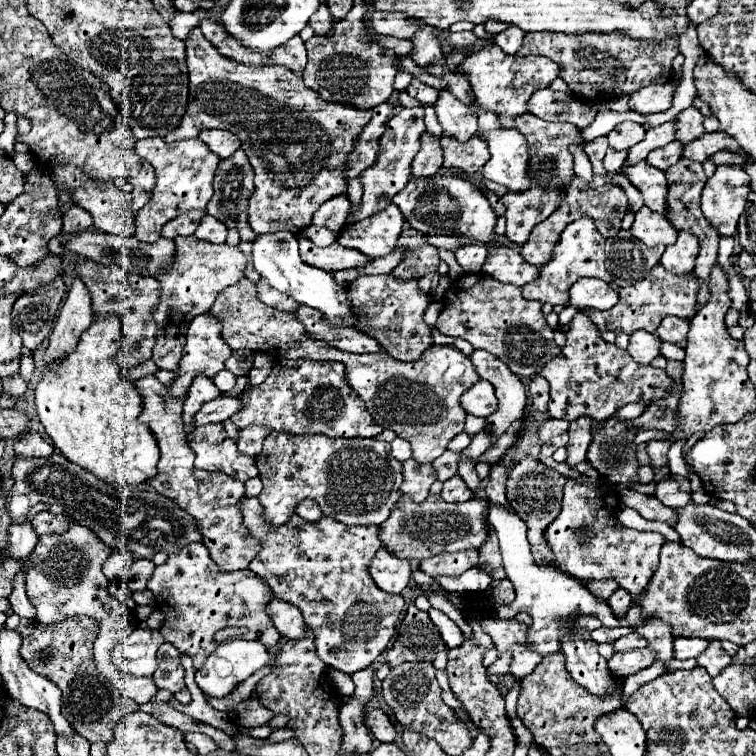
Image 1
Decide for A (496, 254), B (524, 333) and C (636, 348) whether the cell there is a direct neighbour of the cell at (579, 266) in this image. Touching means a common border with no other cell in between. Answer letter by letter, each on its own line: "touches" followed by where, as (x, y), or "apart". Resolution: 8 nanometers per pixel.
A: touches (534, 279)
B: touches (529, 299)
C: apart

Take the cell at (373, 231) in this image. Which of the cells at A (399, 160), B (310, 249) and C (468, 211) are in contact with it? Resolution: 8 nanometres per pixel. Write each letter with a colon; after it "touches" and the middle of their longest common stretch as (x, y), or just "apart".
A: touches (369, 215)
B: touches (354, 249)
C: touches (400, 212)

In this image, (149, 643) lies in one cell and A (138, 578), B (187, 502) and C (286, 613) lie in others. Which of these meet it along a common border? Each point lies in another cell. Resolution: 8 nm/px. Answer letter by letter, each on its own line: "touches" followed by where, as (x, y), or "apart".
A: apart
B: apart
C: apart

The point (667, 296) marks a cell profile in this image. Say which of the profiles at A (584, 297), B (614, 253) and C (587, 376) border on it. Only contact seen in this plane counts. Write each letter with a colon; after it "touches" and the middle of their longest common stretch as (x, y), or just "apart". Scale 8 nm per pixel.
A: touches (606, 309)
B: touches (640, 279)
C: touches (592, 321)

